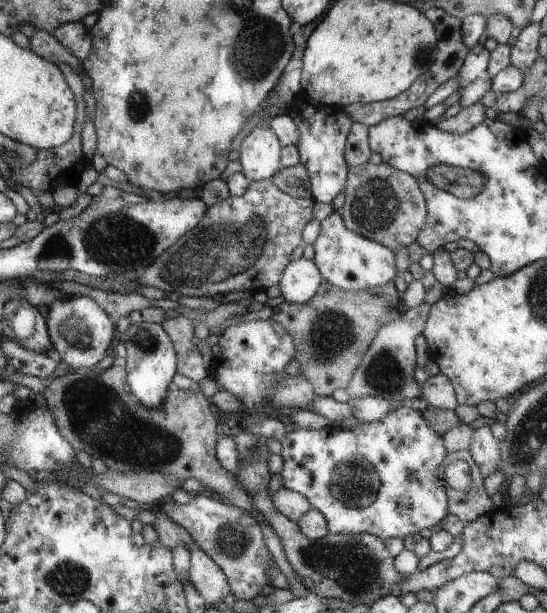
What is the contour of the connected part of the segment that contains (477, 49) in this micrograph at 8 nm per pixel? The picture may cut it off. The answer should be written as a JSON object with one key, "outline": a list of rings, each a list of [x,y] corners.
{"outline":[[[476,43],[468,52],[458,77],[460,106],[465,108],[478,102],[486,92],[491,90],[491,79],[488,75],[490,52],[484,45]]]}

